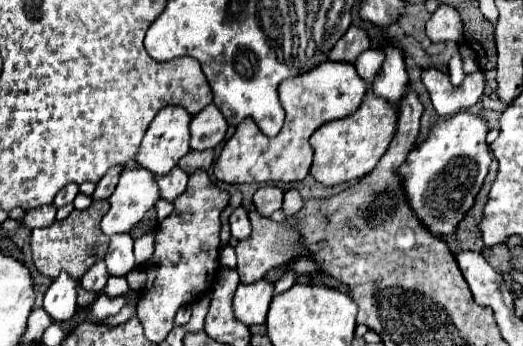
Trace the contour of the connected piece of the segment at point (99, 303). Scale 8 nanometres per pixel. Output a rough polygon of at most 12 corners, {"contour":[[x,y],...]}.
{"contour":[[106,294],[94,300],[88,320],[118,314],[126,304],[124,296],[108,298]]}

